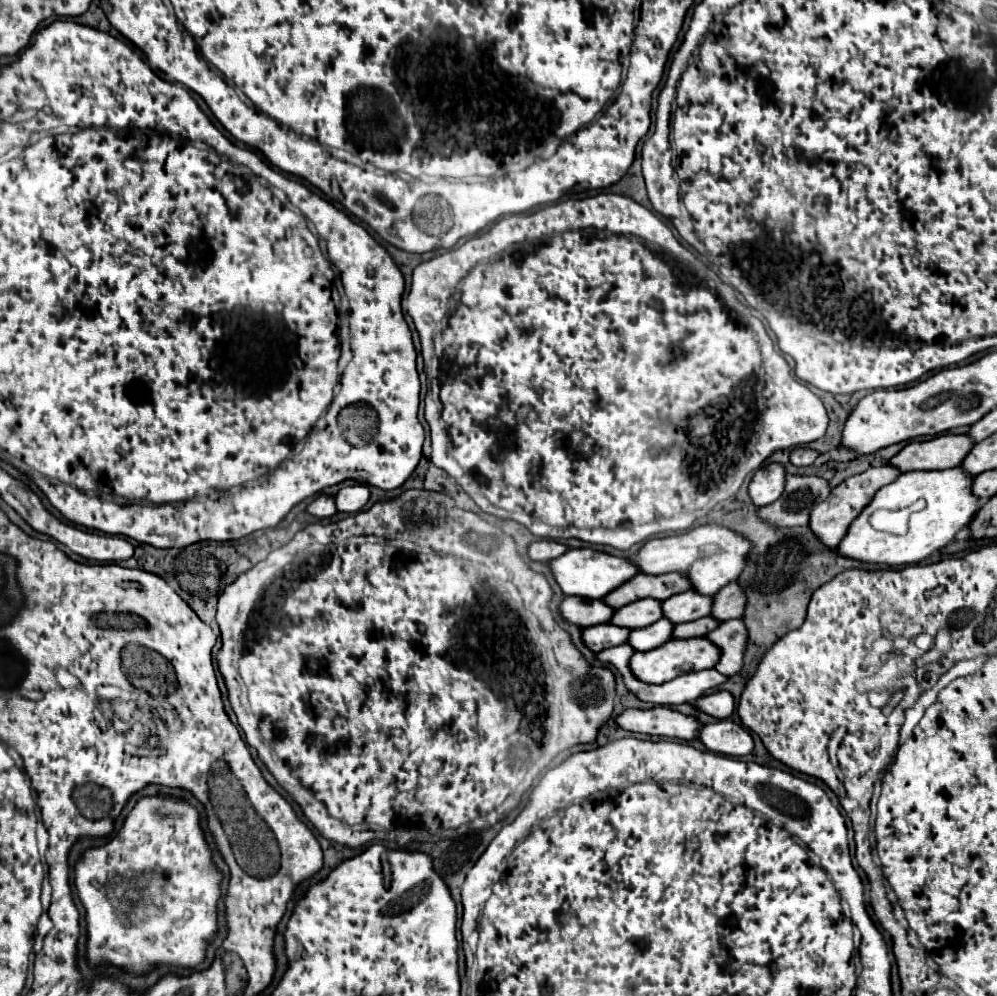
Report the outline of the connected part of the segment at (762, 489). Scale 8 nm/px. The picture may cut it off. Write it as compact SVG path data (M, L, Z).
M767 464L759 468L749 484L749 496L755 506L767 506L783 494L785 470L781 464Z

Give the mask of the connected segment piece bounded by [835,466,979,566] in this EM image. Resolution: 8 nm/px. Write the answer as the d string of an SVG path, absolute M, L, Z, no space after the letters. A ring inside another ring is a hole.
M959 466L943 470L943 472L933 470L933 472L907 472L907 474L901 474L899 478L895 478L895 482L891 482L891 484L887 484L881 490L875 492L873 500L849 524L849 530L843 536L843 540L837 544L835 552L839 556L853 558L853 560L859 560L863 564L905 566L905 564L921 562L929 554L945 548L953 540L955 532L965 528L967 522L971 522L971 518L975 516L979 500L971 498L967 494L969 484L971 484L971 478L967 478L967 474L963 474L963 470L959 470ZM919 498L923 498L927 502L927 506L921 512L911 514L905 536L891 536L891 534L883 534L883 532L877 532L877 530L871 528L869 516L875 510L881 510L881 508L899 510L899 508L905 508L905 506L909 506L911 502L915 502Z

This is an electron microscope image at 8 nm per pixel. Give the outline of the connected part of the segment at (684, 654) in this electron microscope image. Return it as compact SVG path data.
M689 638L689 640L669 640L663 646L649 650L649 652L643 652L643 654L635 652L629 660L629 668L631 668L631 674L635 678L639 678L641 682L663 684L663 682L669 682L675 676L681 676L681 674L687 674L687 672L715 668L715 662L719 662L717 646L713 646L705 638Z

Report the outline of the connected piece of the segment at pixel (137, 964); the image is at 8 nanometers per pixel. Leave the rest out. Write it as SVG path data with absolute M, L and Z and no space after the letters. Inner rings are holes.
M141 798L127 814L121 832L105 846L91 848L75 866L75 886L87 910L89 964L109 962L131 974L145 974L151 964L177 964L183 968L201 964L205 958L205 944L217 932L219 884L221 874L211 862L211 850L199 826L197 810L175 798ZM115 878L122 881L113 883Z

